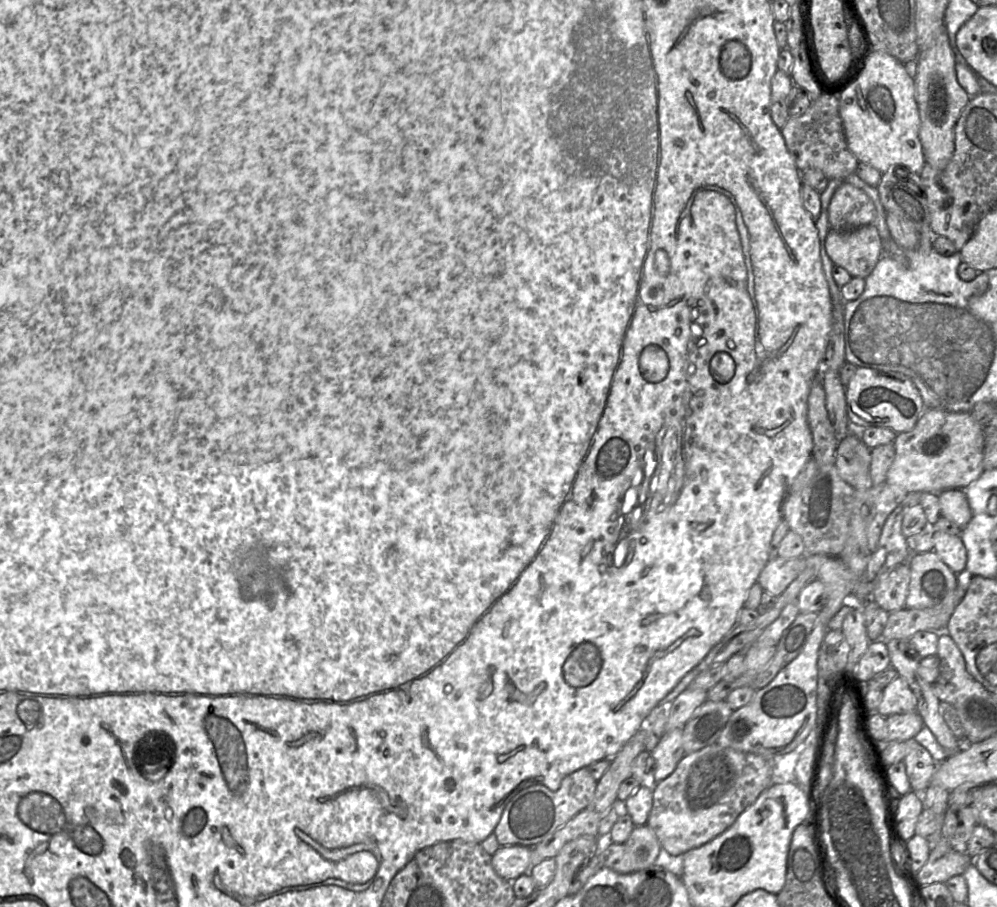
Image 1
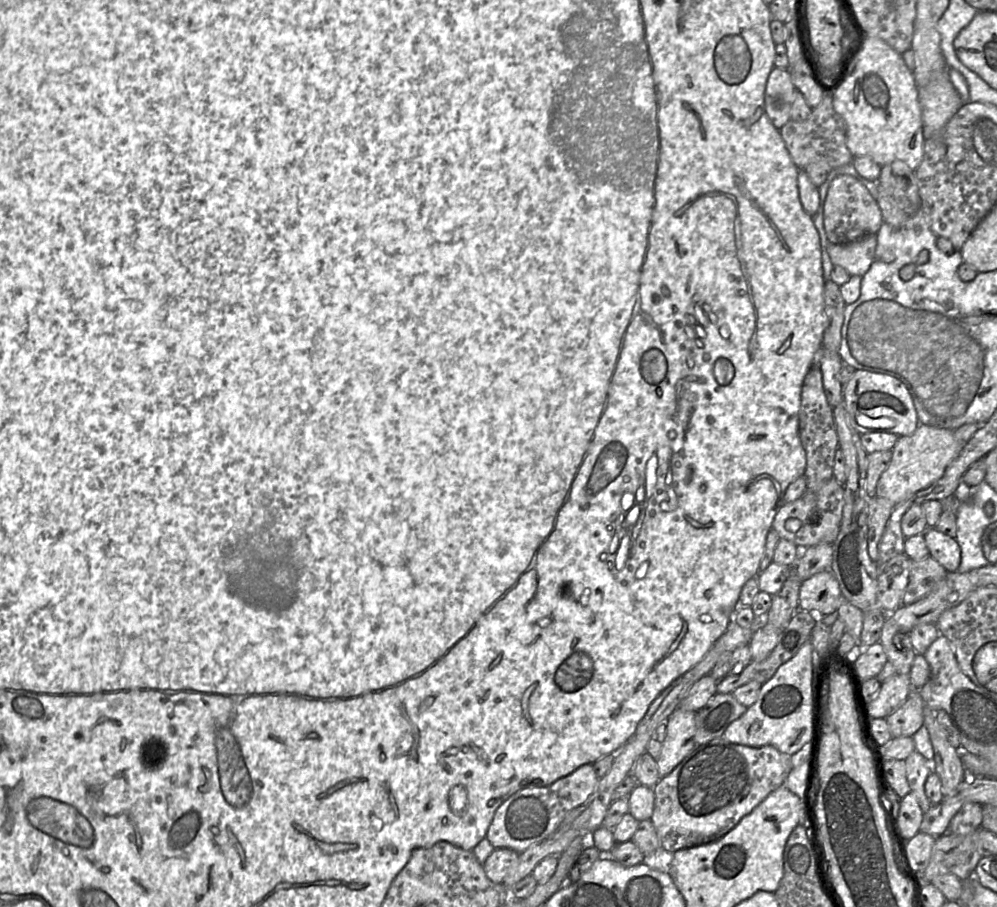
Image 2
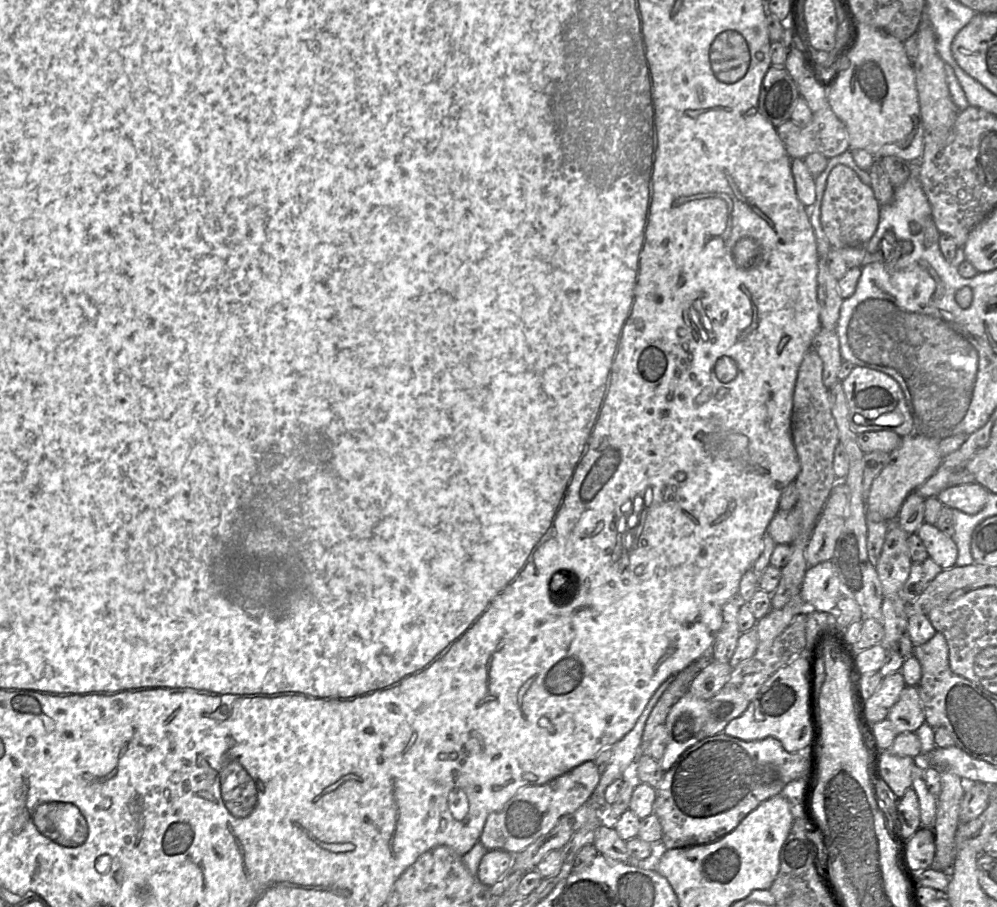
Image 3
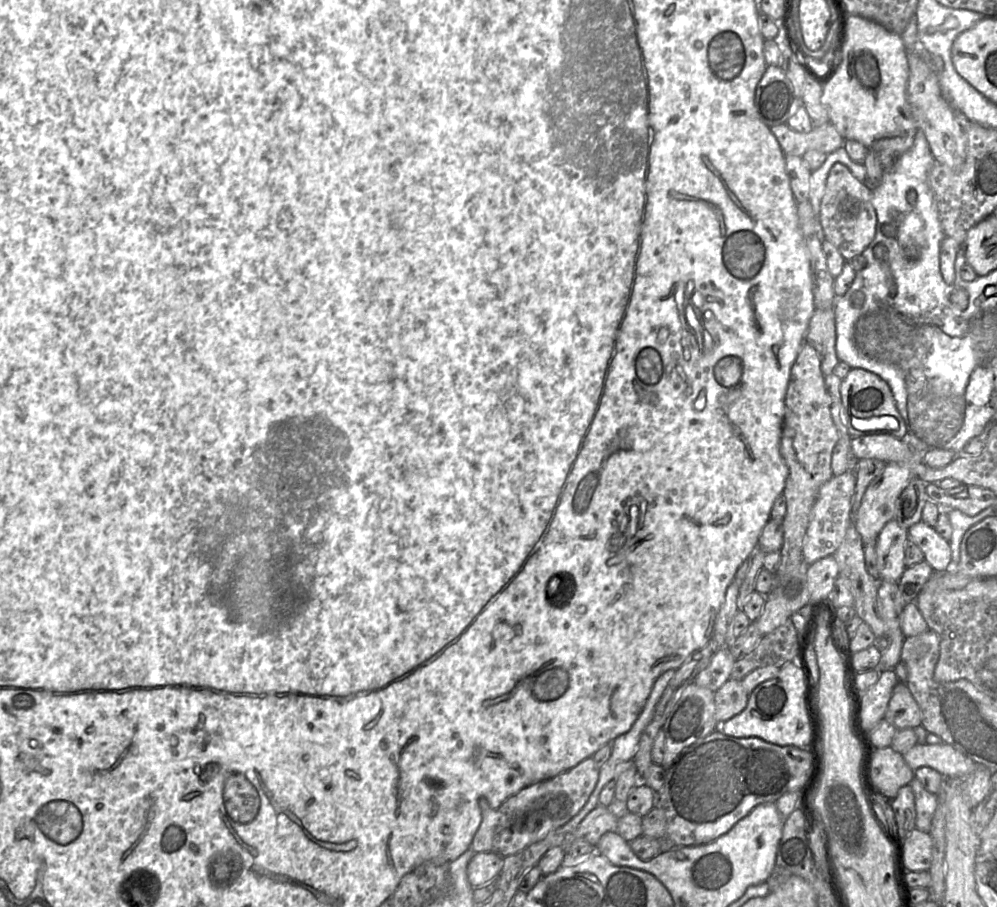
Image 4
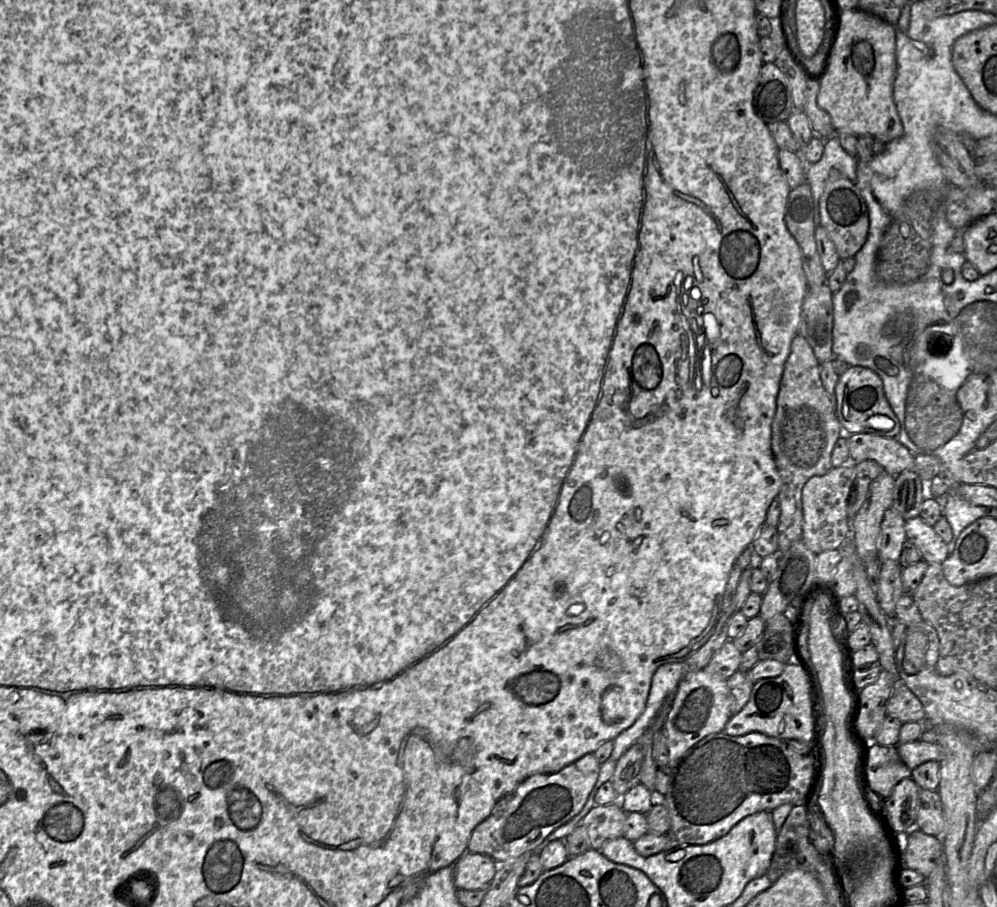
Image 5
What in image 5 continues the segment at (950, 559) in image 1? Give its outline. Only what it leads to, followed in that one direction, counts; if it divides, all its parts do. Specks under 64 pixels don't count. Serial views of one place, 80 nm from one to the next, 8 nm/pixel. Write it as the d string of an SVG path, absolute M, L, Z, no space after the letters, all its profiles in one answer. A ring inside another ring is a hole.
M920 516L905 521L906 538L929 564L942 564L949 556L947 543Z

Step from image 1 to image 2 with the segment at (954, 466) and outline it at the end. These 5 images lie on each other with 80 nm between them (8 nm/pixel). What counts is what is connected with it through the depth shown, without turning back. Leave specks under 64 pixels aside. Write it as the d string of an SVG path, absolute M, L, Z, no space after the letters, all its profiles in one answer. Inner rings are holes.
M919 424L912 435L898 438L892 449L890 464L877 483L876 496L885 498L895 505L900 504L940 479L947 466L965 445L956 440L953 430Z

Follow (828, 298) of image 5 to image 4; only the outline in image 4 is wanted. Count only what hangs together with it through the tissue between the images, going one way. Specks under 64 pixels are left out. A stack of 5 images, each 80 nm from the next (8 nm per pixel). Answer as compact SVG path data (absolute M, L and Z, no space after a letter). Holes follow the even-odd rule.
M834 308L815 309L805 335L805 342L817 352L824 377L832 374L839 363L836 353L835 323Z

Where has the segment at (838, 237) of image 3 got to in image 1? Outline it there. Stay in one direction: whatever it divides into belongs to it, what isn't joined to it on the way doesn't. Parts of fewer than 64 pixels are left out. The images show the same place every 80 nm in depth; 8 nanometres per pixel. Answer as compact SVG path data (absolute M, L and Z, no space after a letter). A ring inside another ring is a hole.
M844 181L834 192L829 207L830 229L851 230L872 224L876 208L871 198L860 188Z

